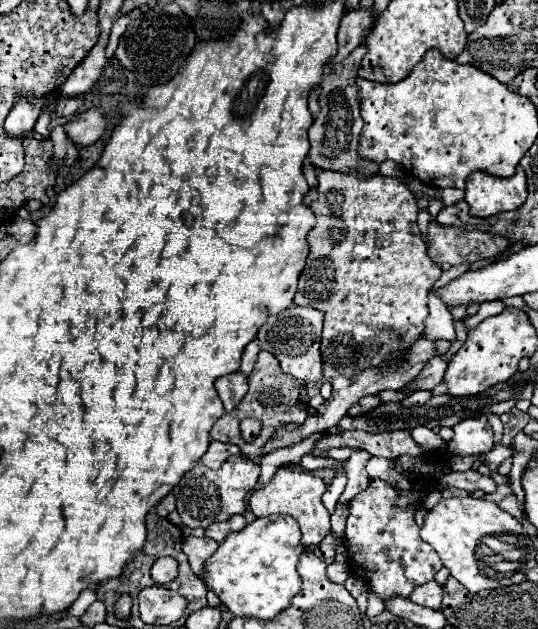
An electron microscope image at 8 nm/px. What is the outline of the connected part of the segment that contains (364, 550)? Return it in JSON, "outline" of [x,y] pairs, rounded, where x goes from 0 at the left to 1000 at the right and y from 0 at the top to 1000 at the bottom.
{"outline":[[[781,757],[777,766],[770,766],[770,773],[755,782],[695,760],[688,763],[688,773],[647,801],[651,817],[639,846],[647,897],[651,906],[665,909],[665,916],[680,922],[684,935],[706,954],[721,954],[729,948],[758,951],[773,932],[803,922],[822,903],[818,884],[781,855],[781,836],[770,830],[777,798],[784,798],[799,782],[792,773],[810,773],[807,760]]]}

